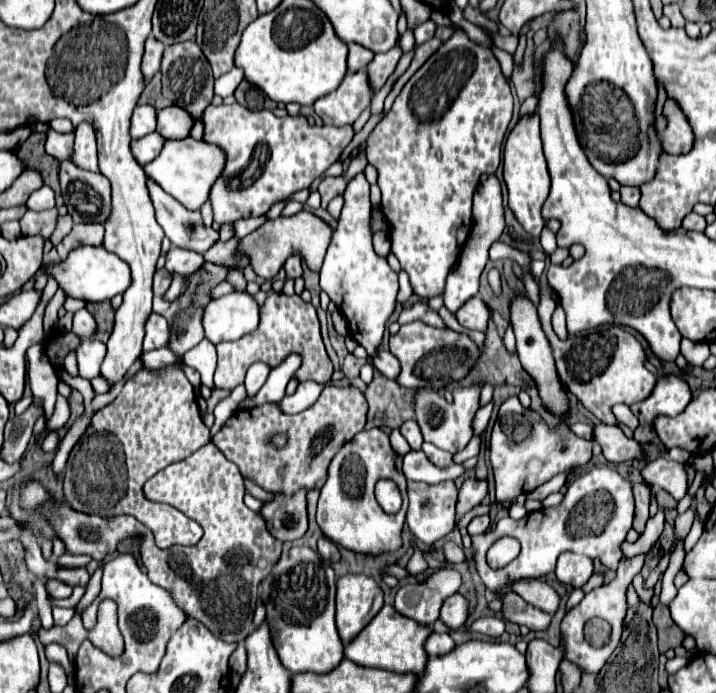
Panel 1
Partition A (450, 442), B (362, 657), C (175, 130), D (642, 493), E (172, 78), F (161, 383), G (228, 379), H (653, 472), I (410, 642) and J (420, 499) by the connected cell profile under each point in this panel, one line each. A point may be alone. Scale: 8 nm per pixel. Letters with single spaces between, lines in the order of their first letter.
A
B I
C
D
E
F
G
H
J

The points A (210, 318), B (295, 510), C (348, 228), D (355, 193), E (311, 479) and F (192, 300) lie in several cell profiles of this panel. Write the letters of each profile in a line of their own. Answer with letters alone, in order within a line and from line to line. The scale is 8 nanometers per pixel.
A
B
C D
E
F

